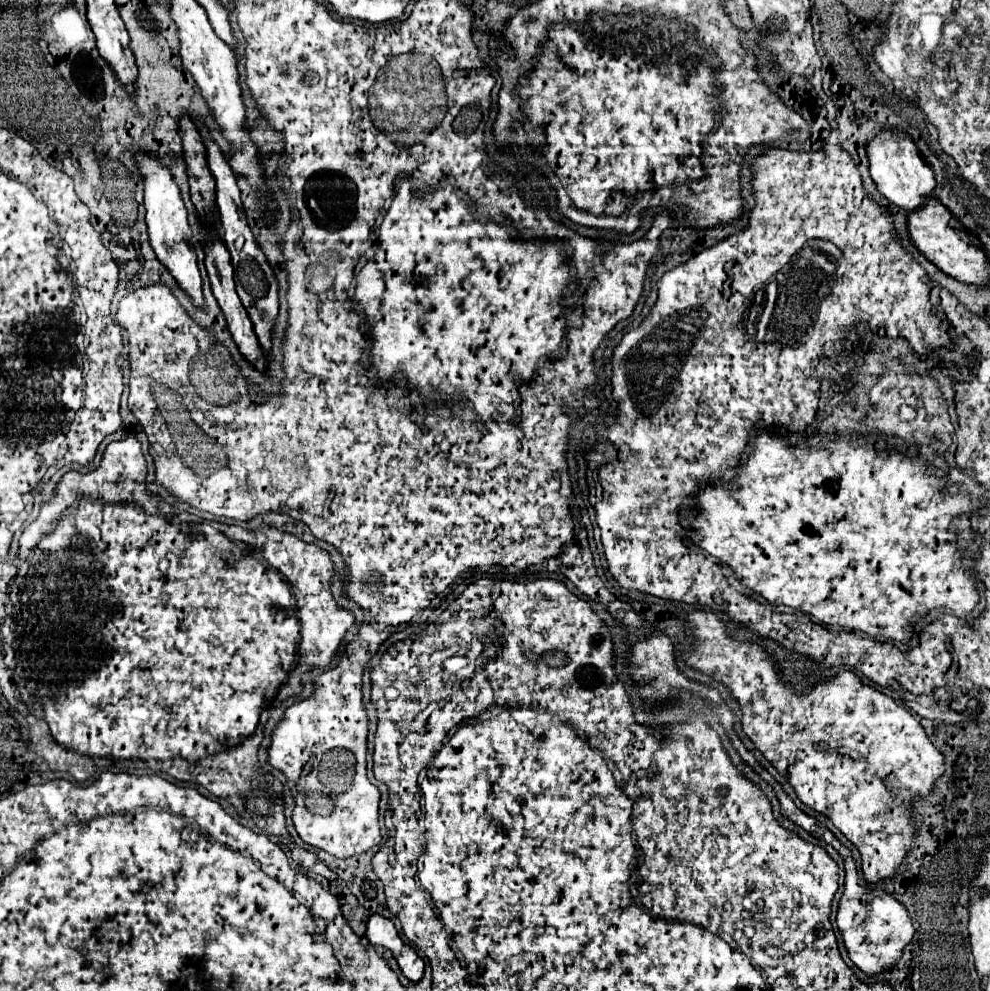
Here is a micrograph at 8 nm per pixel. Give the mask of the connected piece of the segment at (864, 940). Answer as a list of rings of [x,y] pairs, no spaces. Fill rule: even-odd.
[[[843,855],[843,863],[845,863],[845,891],[839,901],[841,911],[837,913],[837,927],[843,935],[843,943],[845,943],[845,949],[849,951],[851,961],[863,973],[875,975],[895,965],[895,961],[901,957],[903,947],[913,937],[913,925],[907,915],[907,909],[895,897],[891,897],[885,889],[877,887],[877,891],[883,897],[863,897],[863,885],[859,885],[855,861]]]

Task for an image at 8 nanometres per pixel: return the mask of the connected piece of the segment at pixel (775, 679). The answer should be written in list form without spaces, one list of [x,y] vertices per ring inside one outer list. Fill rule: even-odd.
[[[709,611],[691,613],[691,615],[687,617],[687,627],[691,627],[691,631],[693,631],[695,647],[693,647],[693,651],[691,651],[689,655],[685,655],[685,661],[687,661],[689,665],[693,665],[695,669],[699,669],[699,671],[703,671],[703,673],[715,677],[715,679],[721,681],[721,683],[725,683],[725,685],[731,689],[733,697],[739,701],[741,711],[743,711],[741,725],[743,725],[745,735],[757,745],[757,749],[765,755],[765,759],[769,759],[771,765],[773,765],[781,775],[785,775],[785,777],[789,779],[789,783],[793,785],[797,797],[799,797],[805,805],[813,807],[815,811],[825,813],[825,815],[833,821],[833,825],[859,849],[859,853],[861,853],[861,867],[863,867],[865,879],[867,879],[869,883],[879,883],[879,881],[883,881],[883,879],[887,879],[887,877],[893,877],[893,875],[897,873],[899,863],[903,861],[903,857],[907,855],[907,851],[909,851],[909,847],[911,847],[911,833],[913,833],[913,829],[915,829],[913,823],[909,821],[909,815],[907,815],[907,813],[909,813],[909,801],[911,801],[911,797],[913,797],[915,793],[921,795],[921,797],[929,795],[929,791],[933,789],[935,779],[943,773],[943,769],[941,769],[941,767],[943,767],[943,755],[941,755],[941,753],[935,749],[935,745],[929,741],[929,737],[925,735],[925,731],[923,731],[923,727],[919,725],[919,721],[917,721],[907,709],[899,707],[891,697],[887,697],[887,695],[879,693],[877,689],[865,685],[853,671],[847,671],[847,669],[839,671],[839,673],[837,673],[835,677],[831,677],[831,679],[823,679],[823,681],[819,681],[819,683],[815,683],[815,685],[811,685],[811,687],[807,687],[807,689],[803,689],[803,691],[797,691],[795,685],[791,685],[789,681],[783,679],[783,673],[781,673],[779,667],[777,667],[777,661],[773,659],[773,655],[771,655],[765,647],[761,647],[761,645],[755,643],[755,641],[743,641],[743,639],[733,639],[733,637],[729,637],[729,635],[727,635],[725,623],[723,623],[715,613],[709,613]]]

